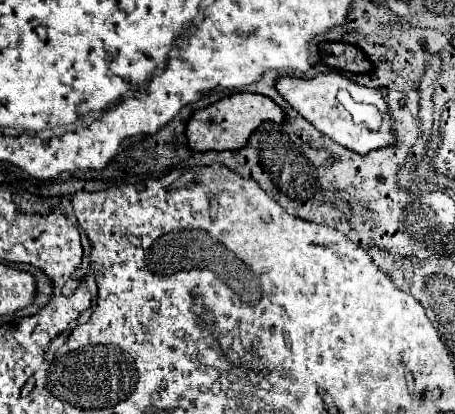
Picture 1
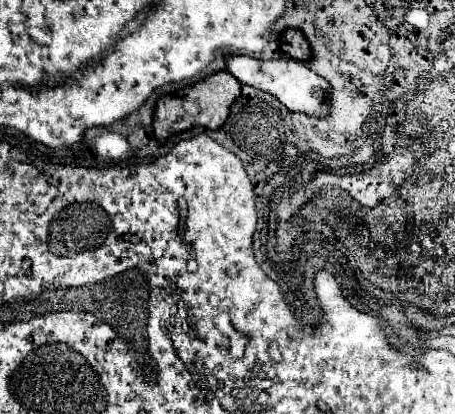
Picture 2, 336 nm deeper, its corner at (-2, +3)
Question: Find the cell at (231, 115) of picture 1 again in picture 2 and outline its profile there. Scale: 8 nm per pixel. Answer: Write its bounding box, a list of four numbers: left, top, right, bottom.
[154,71,240,143]

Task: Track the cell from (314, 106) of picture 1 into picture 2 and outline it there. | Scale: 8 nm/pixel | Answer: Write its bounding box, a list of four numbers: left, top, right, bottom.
[224,55,328,115]

